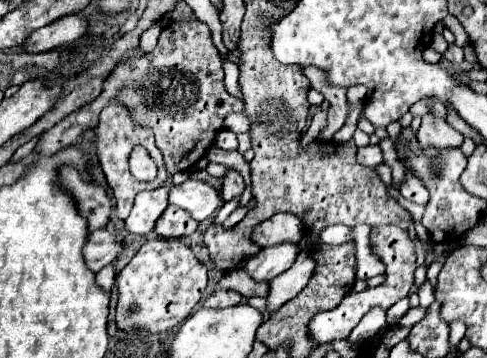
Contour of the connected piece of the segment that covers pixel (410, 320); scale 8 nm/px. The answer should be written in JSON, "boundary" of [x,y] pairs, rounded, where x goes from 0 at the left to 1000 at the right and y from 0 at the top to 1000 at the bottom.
{"boundary":[[[869,858],[842,860],[821,891],[813,891],[813,908],[809,913],[817,913],[817,919],[825,919],[825,913],[846,913],[854,897],[862,897],[862,885],[871,885],[877,863]]]}

